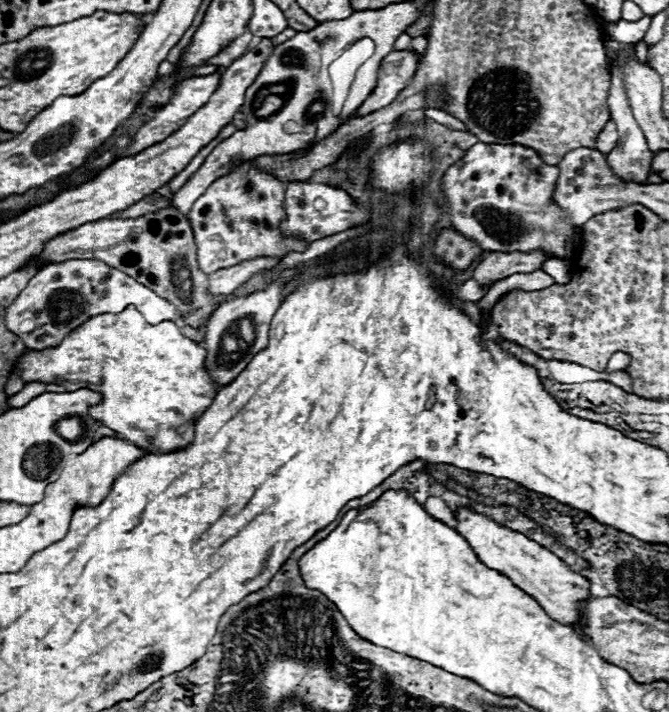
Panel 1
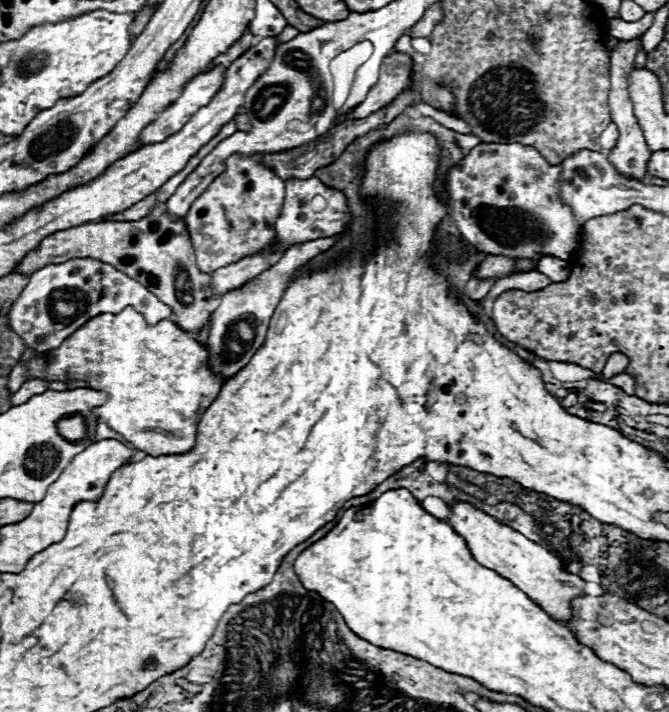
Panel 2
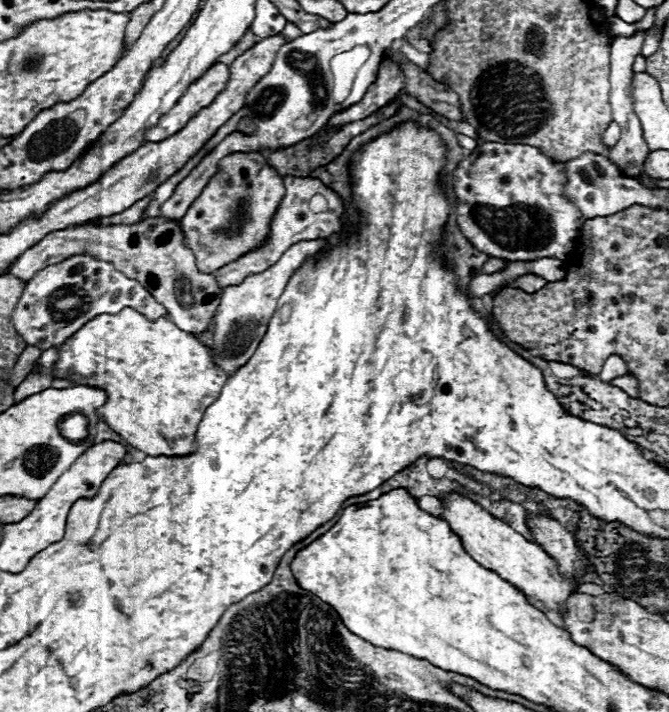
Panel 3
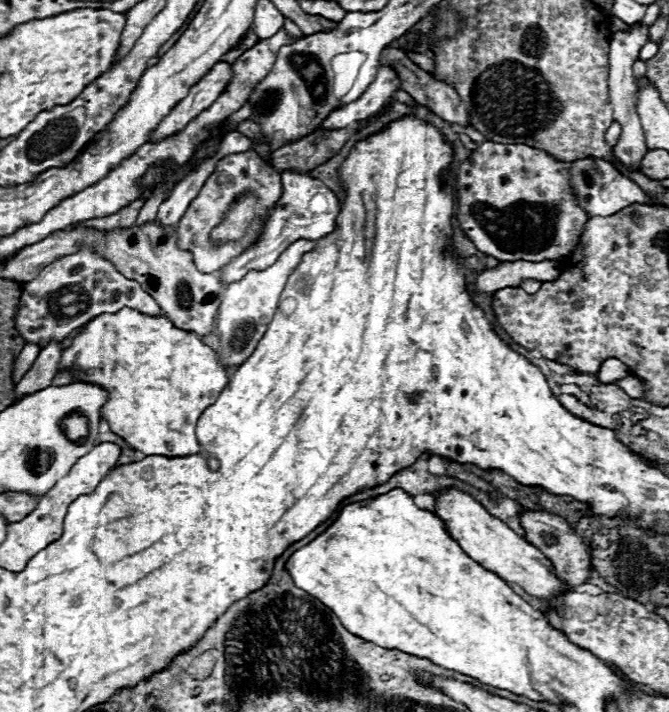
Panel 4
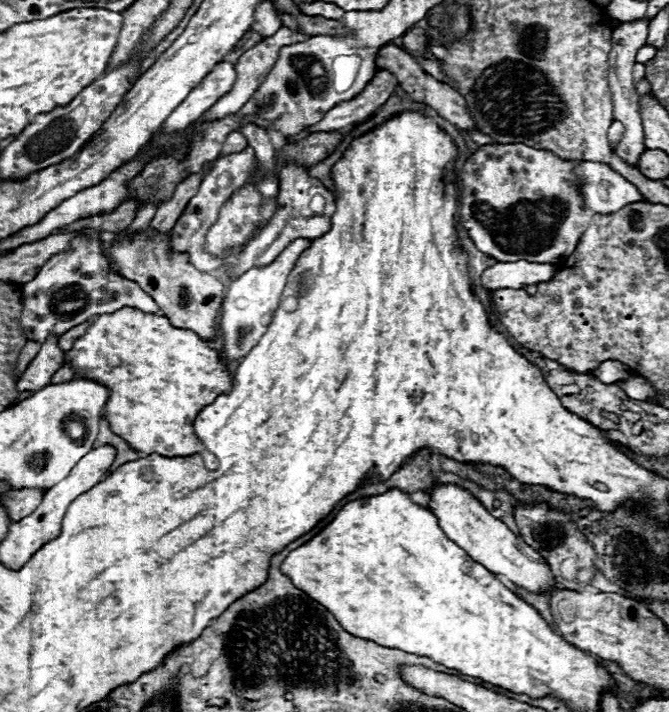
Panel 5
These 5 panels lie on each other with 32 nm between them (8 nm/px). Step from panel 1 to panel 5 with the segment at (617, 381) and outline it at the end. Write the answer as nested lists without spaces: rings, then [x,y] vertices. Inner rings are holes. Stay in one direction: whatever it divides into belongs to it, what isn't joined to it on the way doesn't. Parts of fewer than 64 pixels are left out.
[[[630,376],[626,380],[618,382],[622,386],[622,390],[634,398],[634,400],[648,400],[652,396],[652,388],[650,384],[646,384],[646,380],[642,380],[640,376]]]

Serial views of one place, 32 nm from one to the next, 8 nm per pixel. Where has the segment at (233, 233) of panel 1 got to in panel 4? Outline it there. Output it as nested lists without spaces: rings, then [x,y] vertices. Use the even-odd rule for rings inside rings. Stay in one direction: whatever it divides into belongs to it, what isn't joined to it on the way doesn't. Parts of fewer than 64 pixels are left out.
[[[250,150],[250,152],[238,152],[238,154],[230,154],[230,156],[224,156],[220,162],[218,162],[218,168],[214,170],[214,176],[210,176],[210,180],[206,180],[206,184],[202,186],[202,192],[190,202],[190,208],[186,210],[186,216],[182,216],[182,220],[178,222],[178,244],[180,248],[186,248],[192,252],[194,256],[194,264],[200,272],[216,272],[220,270],[222,266],[226,266],[232,258],[240,256],[248,246],[252,246],[264,226],[266,226],[266,220],[268,220],[268,212],[276,206],[276,202],[280,200],[282,196],[282,180],[280,180],[280,174],[270,166],[266,164],[258,152]],[[244,192],[252,192],[256,196],[256,202],[254,202],[254,222],[252,222],[252,228],[250,228],[250,234],[244,236],[242,240],[238,242],[226,242],[222,244],[220,248],[214,248],[212,242],[210,242],[210,232],[214,226],[218,226],[226,214],[226,210],[230,208],[230,204],[234,204],[234,200],[238,196],[242,196]]]

